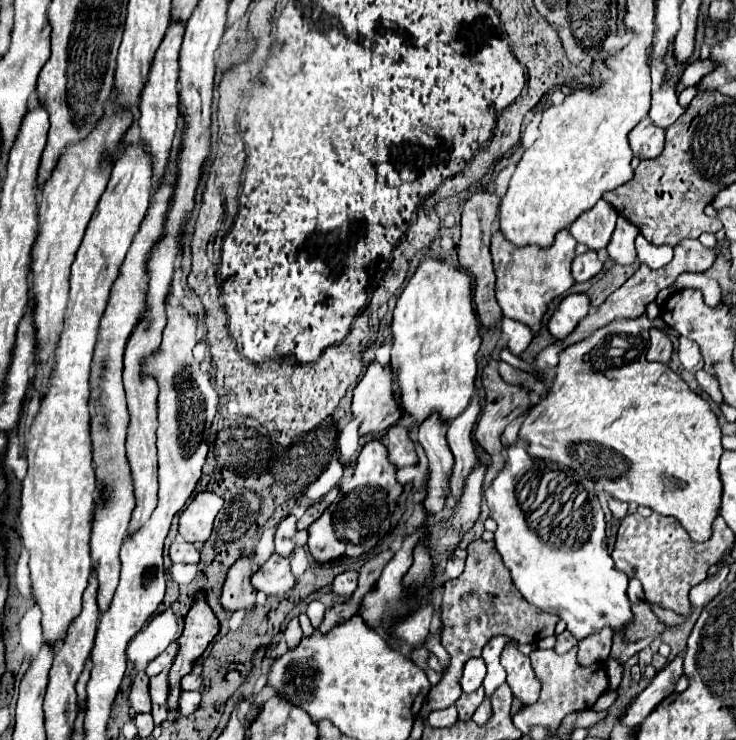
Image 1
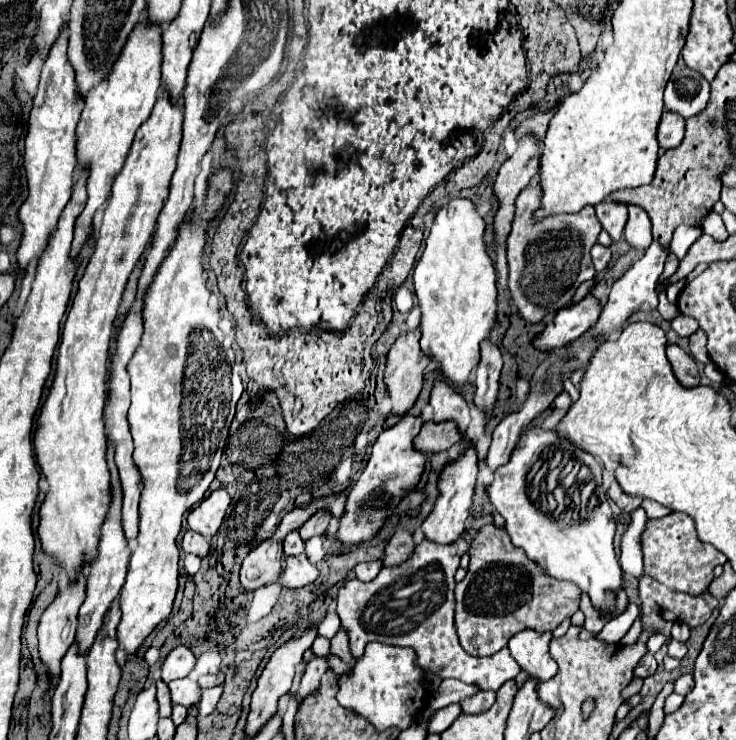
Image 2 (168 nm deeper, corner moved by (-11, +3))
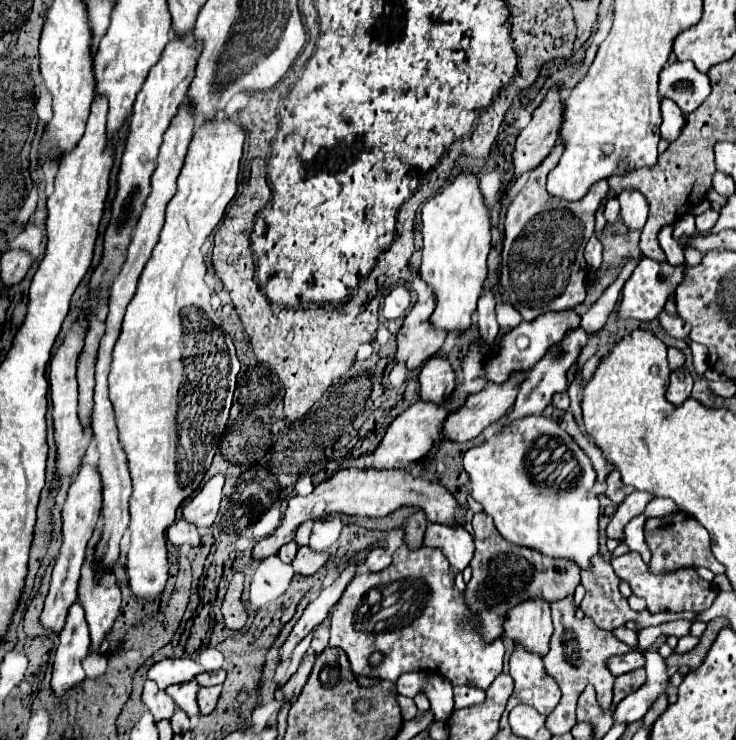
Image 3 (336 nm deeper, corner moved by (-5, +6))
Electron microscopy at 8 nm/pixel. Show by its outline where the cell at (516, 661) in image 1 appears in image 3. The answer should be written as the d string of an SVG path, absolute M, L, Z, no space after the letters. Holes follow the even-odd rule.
M523 601L507 615L505 635L515 645L525 645L525 649L537 653L539 657L549 653L551 633L551 613L549 603L545 601Z

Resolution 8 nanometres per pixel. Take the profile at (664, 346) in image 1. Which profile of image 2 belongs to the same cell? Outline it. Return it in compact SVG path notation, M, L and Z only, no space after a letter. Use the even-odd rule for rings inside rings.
M669 346L667 348L667 358L671 362L675 378L679 380L679 384L683 388L695 388L695 386L699 386L697 364L695 364L695 360L687 352L683 352L679 346Z

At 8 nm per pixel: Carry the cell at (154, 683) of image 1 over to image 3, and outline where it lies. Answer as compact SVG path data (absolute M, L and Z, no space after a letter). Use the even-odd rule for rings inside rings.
M187 681L187 683L181 683L181 685L171 685L169 689L165 689L167 695L175 701L175 705L179 709L183 709L189 717L197 715L199 713L199 707L197 707L197 691L199 691L199 685L197 681Z

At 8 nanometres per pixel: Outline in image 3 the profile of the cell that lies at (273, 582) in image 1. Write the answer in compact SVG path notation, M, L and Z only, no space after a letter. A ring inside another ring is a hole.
M299 547L297 557L293 559L293 569L297 575L313 575L327 561L327 553L313 553L309 547Z

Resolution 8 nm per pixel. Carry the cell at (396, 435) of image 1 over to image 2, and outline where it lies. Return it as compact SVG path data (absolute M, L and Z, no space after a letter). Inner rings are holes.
M425 422L419 436L415 438L415 448L419 448L425 454L437 454L449 450L459 440L461 434L455 422Z

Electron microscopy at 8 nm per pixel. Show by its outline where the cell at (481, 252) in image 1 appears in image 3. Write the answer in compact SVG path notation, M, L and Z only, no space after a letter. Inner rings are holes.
M553 87L547 93L545 101L533 111L533 119L515 141L515 149L511 155L515 179L519 179L523 173L529 173L549 155L551 147L559 139L557 131L561 125L561 113L563 101L559 99L559 89Z

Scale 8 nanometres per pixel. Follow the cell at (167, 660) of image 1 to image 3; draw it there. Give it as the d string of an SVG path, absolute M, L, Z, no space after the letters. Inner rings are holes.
M167 657L157 661L151 669L149 669L149 679L157 681L159 689L167 689L173 683L185 683L195 679L195 675L203 673L203 665L189 659L189 657Z

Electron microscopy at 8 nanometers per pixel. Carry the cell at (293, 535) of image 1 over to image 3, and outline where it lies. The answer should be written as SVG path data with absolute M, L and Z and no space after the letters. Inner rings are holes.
M289 541L289 543L285 543L281 549L279 549L279 559L283 561L283 563L291 563L293 561L293 557L297 555L297 549L299 549L299 545L295 543L295 541Z

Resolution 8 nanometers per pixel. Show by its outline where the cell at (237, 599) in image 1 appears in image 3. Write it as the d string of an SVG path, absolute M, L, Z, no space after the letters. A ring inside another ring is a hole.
M341 469L341 471L337 471L331 479L319 483L319 485L313 489L313 493L309 493L309 495L305 495L305 497L295 495L295 497L289 499L289 507L287 507L287 511L285 511L285 515L283 515L283 523L277 527L277 531L275 531L273 535L265 537L263 541L259 541L259 543L255 545L255 549L253 549L253 559L261 561L261 559L265 559L265 557L275 555L275 553L279 551L281 545L285 545L285 543L289 543L289 541L293 539L295 529L297 529L303 521L307 521L307 519L315 519L315 521L317 521L317 519L325 519L325 517L329 517L329 515L367 515L367 517L385 517L385 515L389 515L389 513L393 513L395 509L405 507L405 505L419 507L419 509L427 515L427 521L431 521L431 523L447 523L447 525L461 525L461 523L463 523L463 511L461 511L461 507L457 505L455 497L453 497L443 485L439 485L439 483L431 483L431 481L427 481L427 479L423 479L423 477L421 477L421 479L415 479L415 477L411 477L407 471Z

